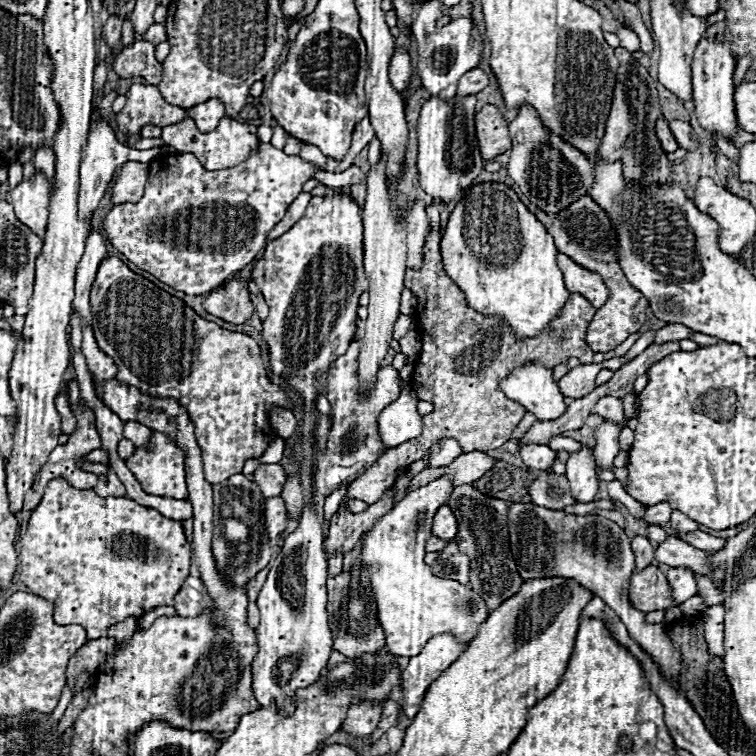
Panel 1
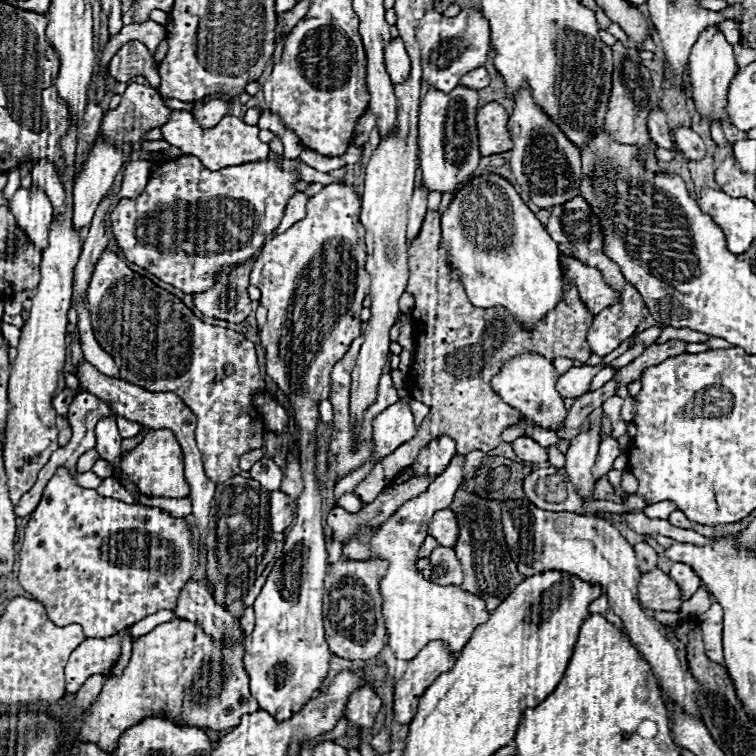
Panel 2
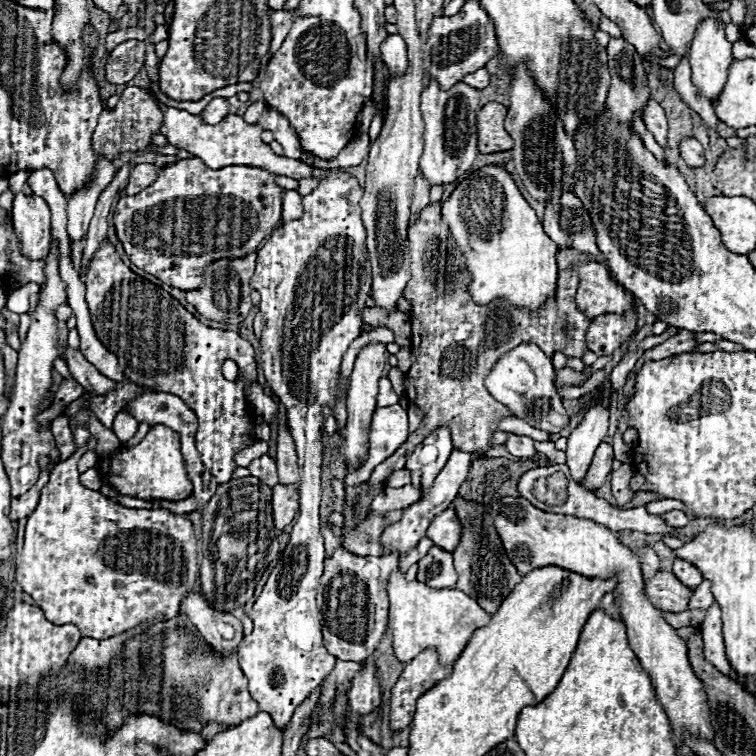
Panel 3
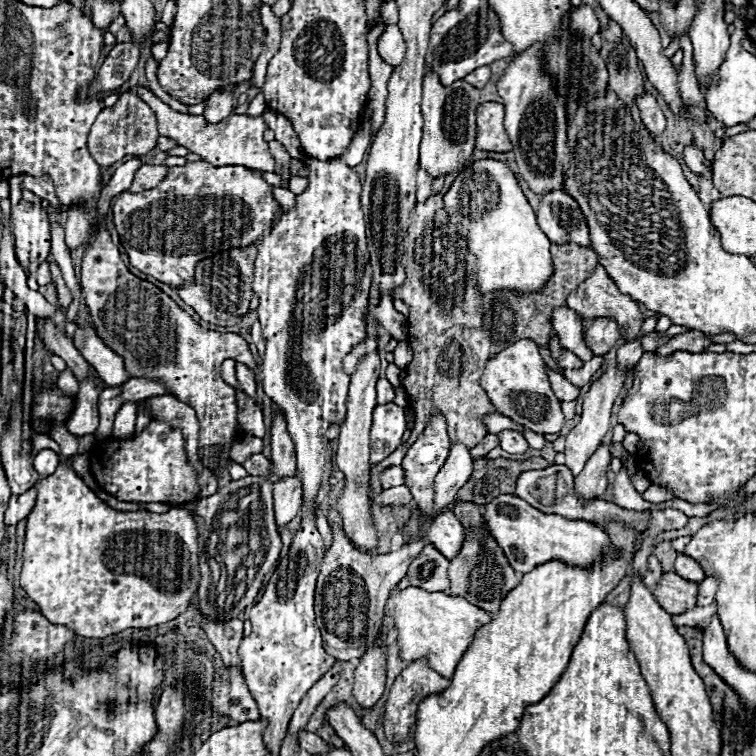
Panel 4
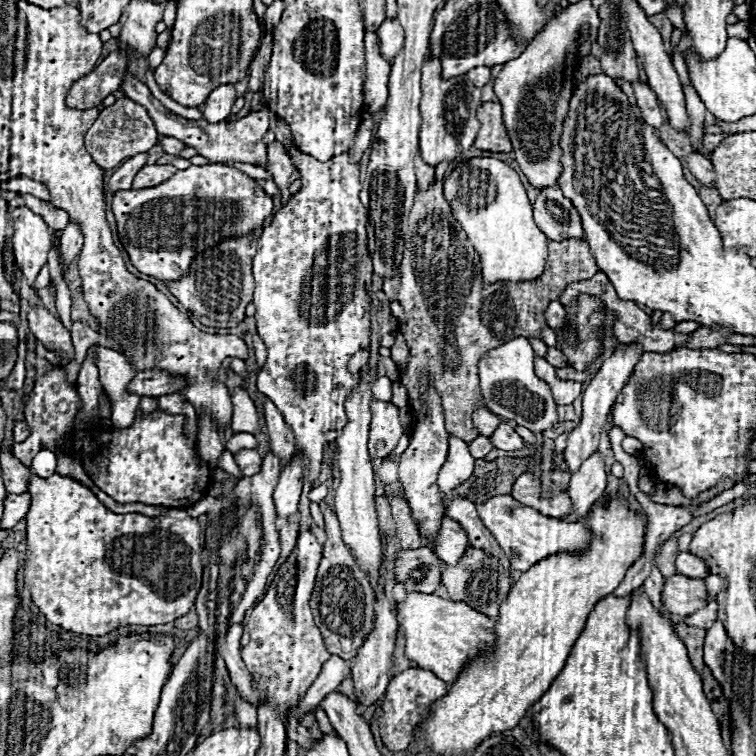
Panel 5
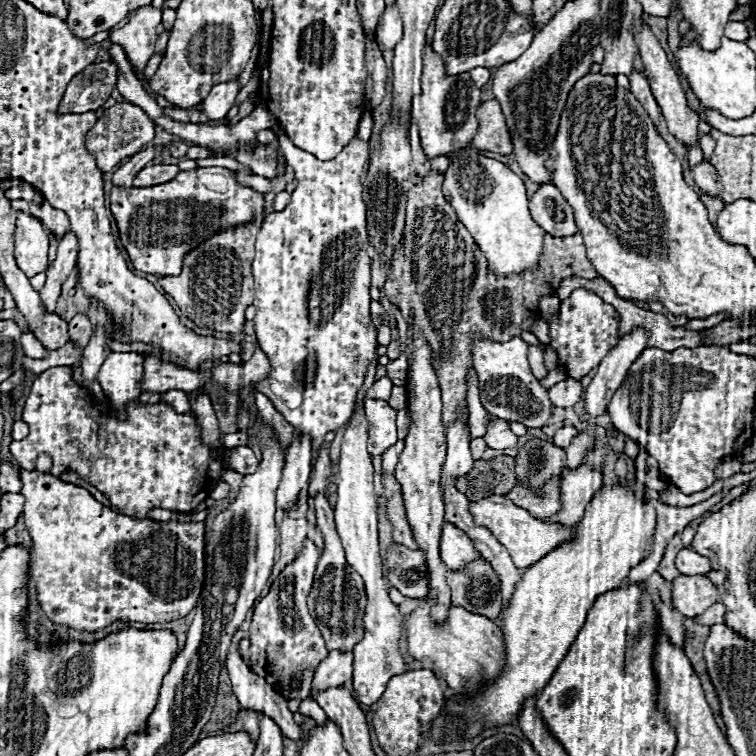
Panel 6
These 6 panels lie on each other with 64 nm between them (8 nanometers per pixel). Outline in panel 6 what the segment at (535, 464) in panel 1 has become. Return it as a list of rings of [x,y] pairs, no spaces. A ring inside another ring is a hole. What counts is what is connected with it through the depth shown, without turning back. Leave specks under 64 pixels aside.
[[[490,418],[486,422],[486,434],[484,434],[486,446],[494,448],[494,450],[514,448],[518,444],[518,436],[508,426],[510,424],[502,418]]]

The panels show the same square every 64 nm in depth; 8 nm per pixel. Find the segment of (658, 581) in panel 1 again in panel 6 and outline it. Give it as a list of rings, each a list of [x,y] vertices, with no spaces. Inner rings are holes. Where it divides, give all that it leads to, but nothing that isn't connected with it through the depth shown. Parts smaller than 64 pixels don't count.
[[[678,576],[672,580],[670,588],[674,608],[680,610],[686,618],[704,614],[724,596],[724,588],[714,586],[708,576]]]

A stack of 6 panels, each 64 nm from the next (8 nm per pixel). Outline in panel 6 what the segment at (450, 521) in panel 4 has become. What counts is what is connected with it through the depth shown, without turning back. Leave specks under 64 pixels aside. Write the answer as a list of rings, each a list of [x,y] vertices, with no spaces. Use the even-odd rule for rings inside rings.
[[[444,524],[442,538],[440,538],[440,556],[442,562],[448,566],[448,570],[464,570],[466,564],[480,558],[480,552],[474,548],[474,542],[468,538],[468,534],[454,524]]]

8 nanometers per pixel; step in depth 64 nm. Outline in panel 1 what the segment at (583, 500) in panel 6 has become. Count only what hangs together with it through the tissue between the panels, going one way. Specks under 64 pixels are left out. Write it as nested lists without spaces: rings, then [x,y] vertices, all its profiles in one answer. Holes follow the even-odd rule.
[[[604,420],[598,428],[596,428],[596,464],[600,470],[610,470],[612,462],[616,458],[616,454],[620,452],[618,446],[618,434],[620,434],[620,426],[616,426],[614,422]]]

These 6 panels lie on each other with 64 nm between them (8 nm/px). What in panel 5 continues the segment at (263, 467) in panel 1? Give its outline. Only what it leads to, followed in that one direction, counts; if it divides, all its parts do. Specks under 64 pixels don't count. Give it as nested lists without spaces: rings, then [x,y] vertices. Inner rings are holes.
[[[240,450],[234,454],[234,460],[244,476],[254,476],[256,472],[260,472],[262,458],[258,456],[256,450]]]

